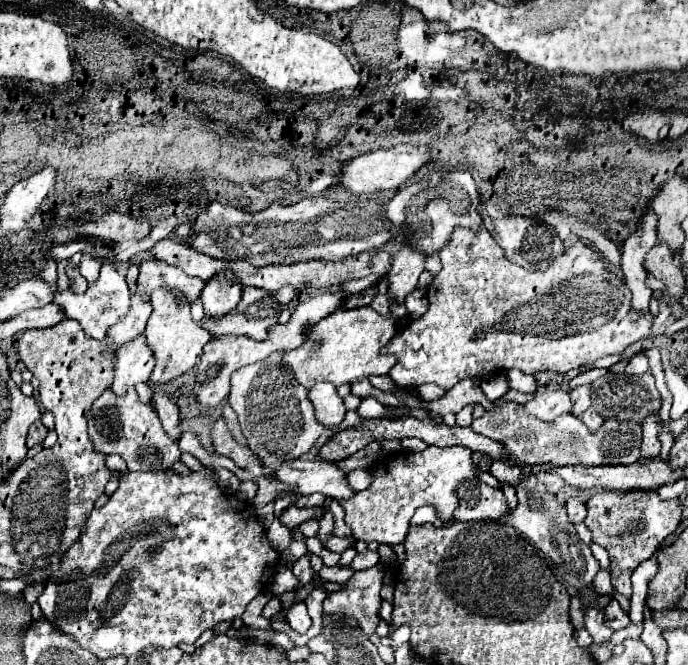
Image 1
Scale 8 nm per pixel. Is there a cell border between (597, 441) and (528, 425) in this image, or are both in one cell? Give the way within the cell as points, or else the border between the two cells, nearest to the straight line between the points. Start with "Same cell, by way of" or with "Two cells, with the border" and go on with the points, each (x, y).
Same cell, by way of (563, 437)

